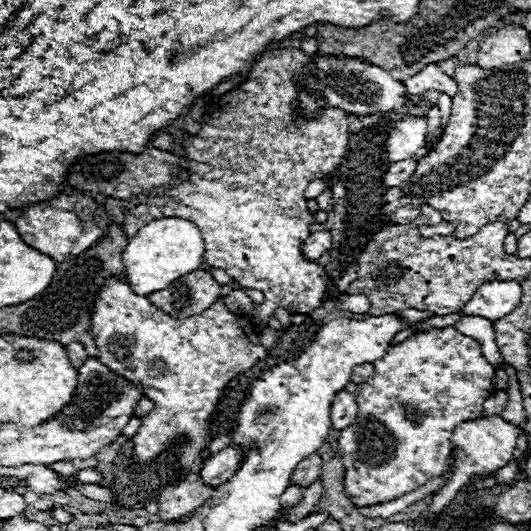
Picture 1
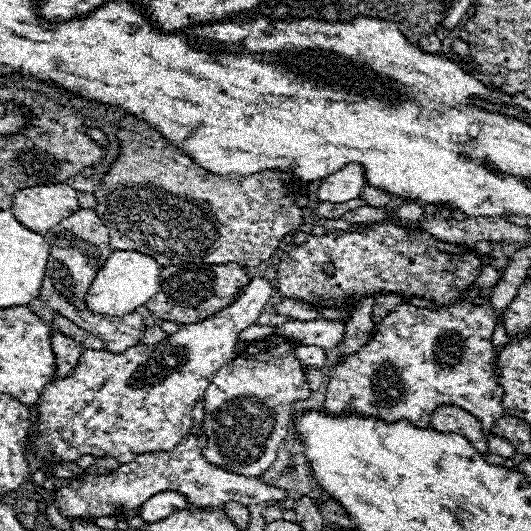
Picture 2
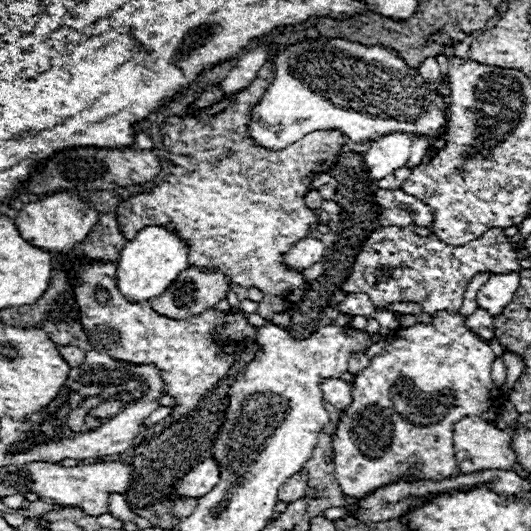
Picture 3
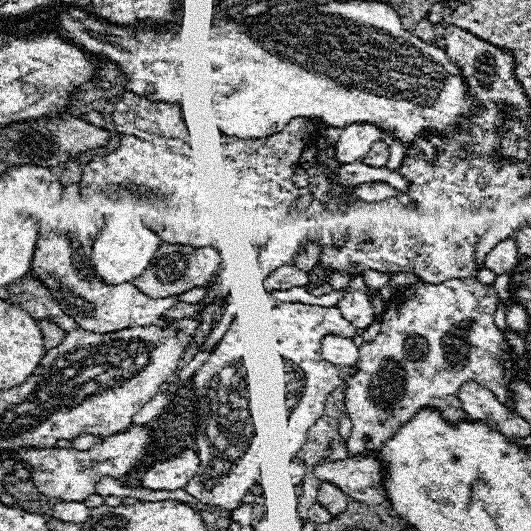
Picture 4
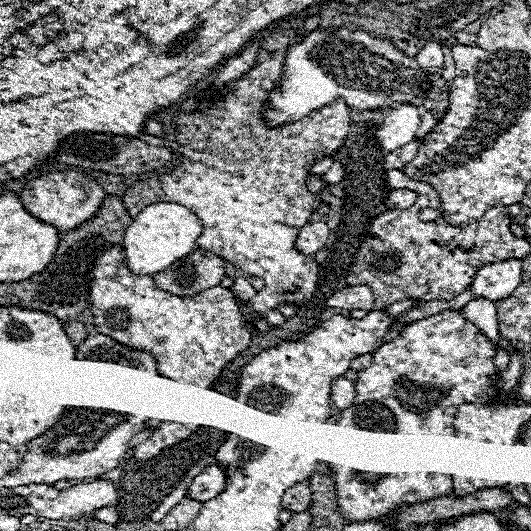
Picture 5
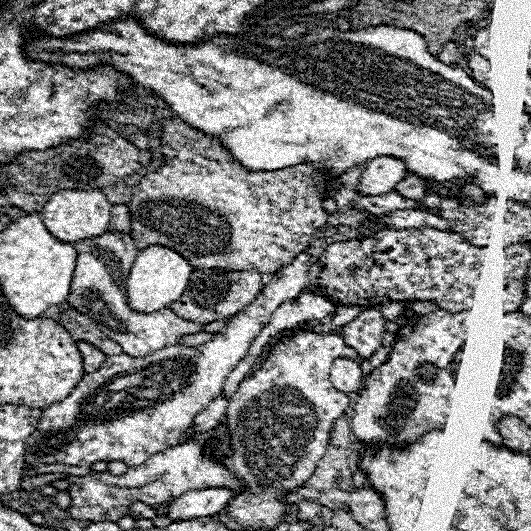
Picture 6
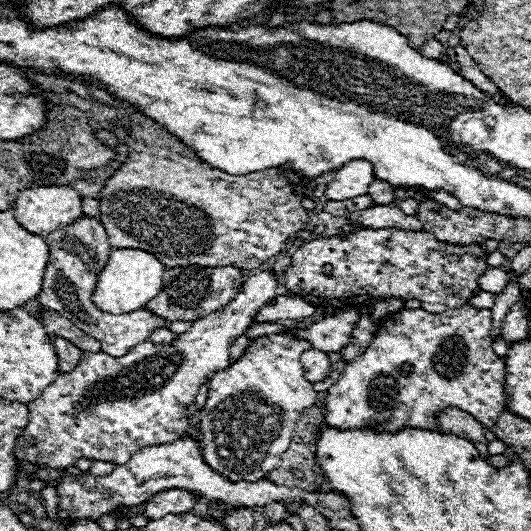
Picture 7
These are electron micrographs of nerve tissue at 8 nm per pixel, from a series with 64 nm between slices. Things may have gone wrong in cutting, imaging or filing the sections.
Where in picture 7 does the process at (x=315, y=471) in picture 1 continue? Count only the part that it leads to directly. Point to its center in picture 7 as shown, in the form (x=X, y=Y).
(x=276, y=511)

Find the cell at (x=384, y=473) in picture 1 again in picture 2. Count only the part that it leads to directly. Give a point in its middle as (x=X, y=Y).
(x=420, y=359)

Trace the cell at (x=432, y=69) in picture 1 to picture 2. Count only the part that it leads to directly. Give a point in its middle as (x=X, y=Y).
(x=430, y=44)

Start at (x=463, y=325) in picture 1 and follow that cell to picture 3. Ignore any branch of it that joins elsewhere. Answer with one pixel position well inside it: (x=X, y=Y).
(x=482, y=321)

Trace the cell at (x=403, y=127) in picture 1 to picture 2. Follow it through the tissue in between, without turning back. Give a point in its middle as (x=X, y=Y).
(x=347, y=185)

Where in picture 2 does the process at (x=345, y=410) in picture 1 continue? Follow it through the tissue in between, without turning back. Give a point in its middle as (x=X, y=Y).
(x=311, y=356)

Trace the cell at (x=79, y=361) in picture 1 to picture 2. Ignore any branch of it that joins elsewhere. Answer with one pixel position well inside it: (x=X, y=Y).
(x=68, y=352)

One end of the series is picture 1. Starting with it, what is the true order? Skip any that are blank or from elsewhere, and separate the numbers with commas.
1, 5, 3, 4, 6, 7, 2

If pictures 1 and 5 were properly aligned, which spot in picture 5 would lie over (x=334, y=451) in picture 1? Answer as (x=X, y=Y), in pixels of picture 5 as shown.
(x=331, y=470)

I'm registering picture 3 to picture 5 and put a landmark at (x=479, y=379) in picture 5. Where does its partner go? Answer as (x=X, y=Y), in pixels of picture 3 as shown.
(x=477, y=393)

